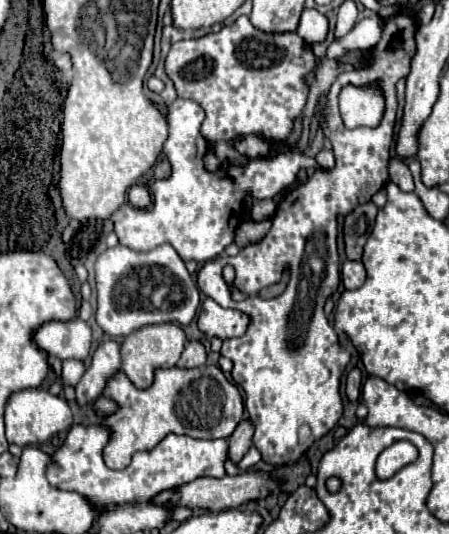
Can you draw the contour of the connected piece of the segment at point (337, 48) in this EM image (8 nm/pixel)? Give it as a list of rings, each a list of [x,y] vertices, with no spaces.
[[[372,17],[372,19],[362,19],[360,23],[356,23],[356,29],[352,29],[348,35],[344,35],[342,39],[334,41],[328,47],[328,59],[330,57],[340,57],[348,51],[354,49],[372,49],[378,39],[382,35],[382,19],[380,17]]]

